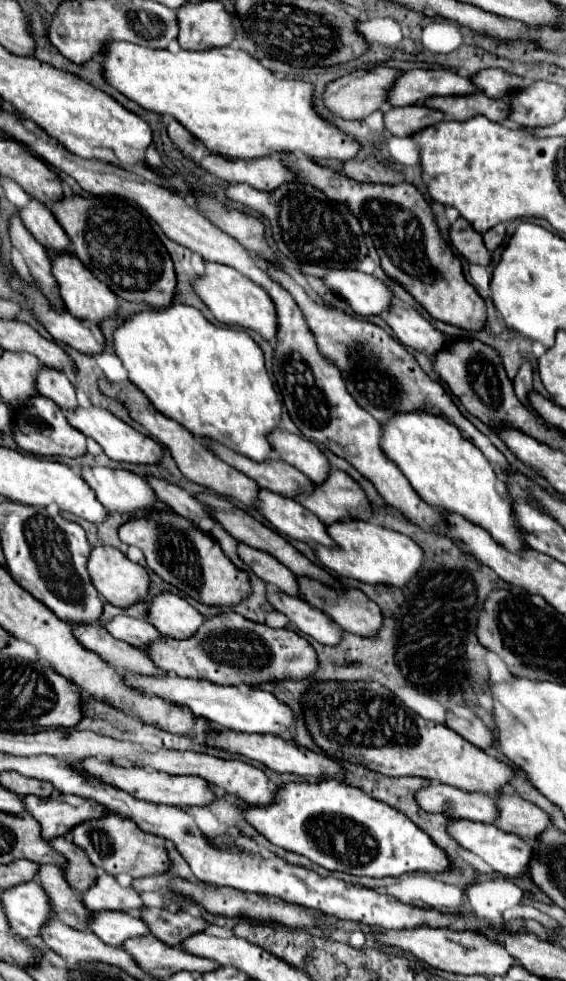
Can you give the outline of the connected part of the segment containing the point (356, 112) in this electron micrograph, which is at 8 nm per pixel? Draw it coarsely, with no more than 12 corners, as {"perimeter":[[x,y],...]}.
{"perimeter":[[373,66],[327,86],[323,102],[363,120],[387,102],[401,70]]}

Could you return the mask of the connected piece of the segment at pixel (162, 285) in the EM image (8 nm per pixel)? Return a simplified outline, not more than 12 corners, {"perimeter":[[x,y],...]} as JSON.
{"perimeter":[[73,194],[51,212],[119,298],[171,304],[173,262],[121,196]]}

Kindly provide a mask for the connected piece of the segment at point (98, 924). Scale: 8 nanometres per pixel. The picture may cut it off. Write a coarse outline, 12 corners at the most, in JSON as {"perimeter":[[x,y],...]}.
{"perimeter":[[97,912],[89,920],[105,944],[147,936],[147,924],[129,912]]}

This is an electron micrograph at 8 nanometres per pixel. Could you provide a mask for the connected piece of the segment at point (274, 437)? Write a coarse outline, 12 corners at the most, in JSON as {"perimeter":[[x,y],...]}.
{"perimeter":[[281,428],[267,440],[281,460],[313,482],[329,472],[313,442]]}

